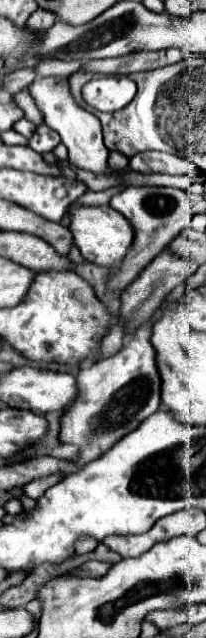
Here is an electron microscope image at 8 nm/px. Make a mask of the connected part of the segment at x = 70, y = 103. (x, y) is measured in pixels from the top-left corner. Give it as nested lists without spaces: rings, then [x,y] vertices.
[[[37,78],[29,86],[29,90],[31,90],[31,96],[35,98],[39,110],[43,112],[45,124],[49,128],[53,128],[61,136],[61,142],[69,148],[69,164],[71,166],[75,166],[77,170],[87,170],[87,172],[105,174],[105,176],[119,176],[125,172],[125,170],[109,168],[109,164],[107,164],[109,150],[103,144],[99,120],[75,104],[75,100],[69,94],[67,78]]]

